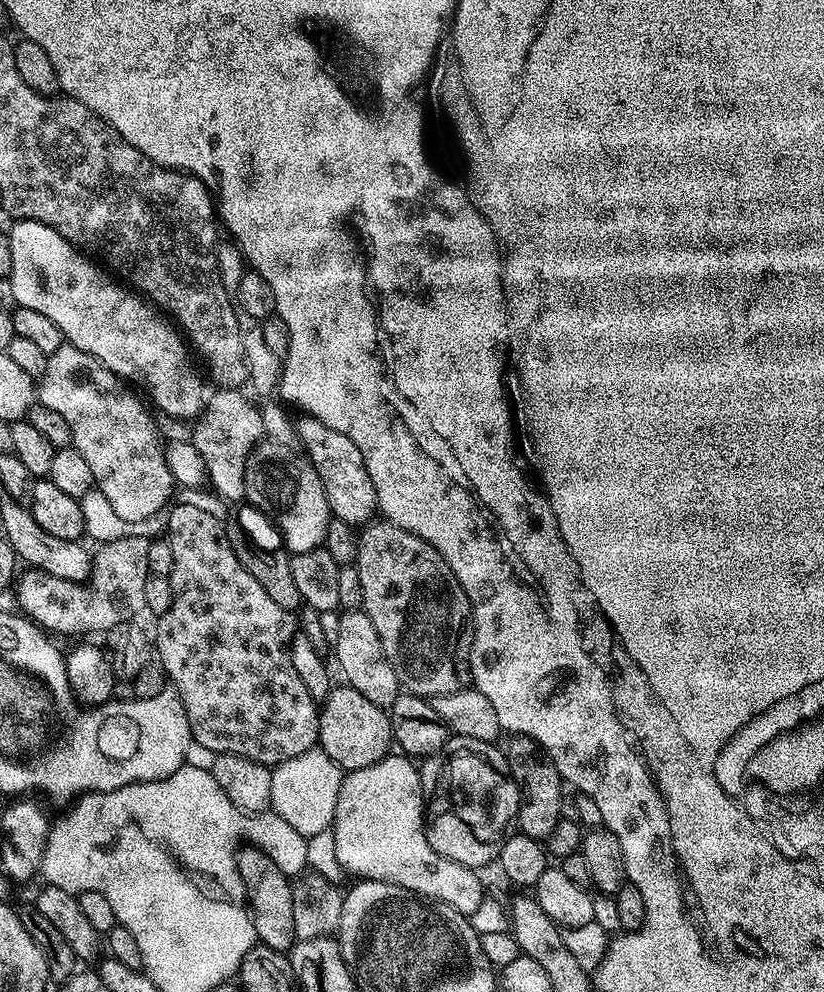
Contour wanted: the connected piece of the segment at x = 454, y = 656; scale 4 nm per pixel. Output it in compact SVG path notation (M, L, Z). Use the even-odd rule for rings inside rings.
M376 518L359 529L354 566L358 570L358 578L362 578L362 610L370 622L374 622L382 650L390 666L394 666L401 685L409 693L425 698L450 694L465 687L470 672L468 650L472 643L472 603L458 578L454 578L454 570L446 566L442 554L438 554L438 550L422 538L402 530L402 526L393 524L387 518Z

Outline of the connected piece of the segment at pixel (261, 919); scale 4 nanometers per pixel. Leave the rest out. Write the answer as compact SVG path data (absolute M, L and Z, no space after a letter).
M241 846L236 850L236 872L242 878L246 907L252 918L256 939L268 948L291 949L296 943L294 930L293 881L279 869L278 862L260 848Z

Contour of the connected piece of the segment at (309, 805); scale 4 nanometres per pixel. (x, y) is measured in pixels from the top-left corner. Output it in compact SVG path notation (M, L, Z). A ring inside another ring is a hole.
M314 747L290 762L272 768L270 778L271 811L286 818L299 834L309 838L331 829L336 819L336 807L345 773L322 751Z

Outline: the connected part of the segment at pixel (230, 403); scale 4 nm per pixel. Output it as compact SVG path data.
M217 389L214 394L207 399L190 442L202 455L209 485L212 484L224 499L241 501L245 494L246 458L249 450L265 435L261 412L257 403L246 398L241 389Z

